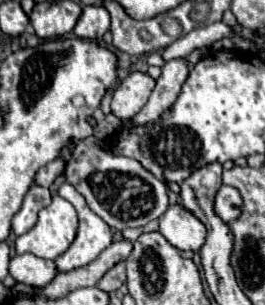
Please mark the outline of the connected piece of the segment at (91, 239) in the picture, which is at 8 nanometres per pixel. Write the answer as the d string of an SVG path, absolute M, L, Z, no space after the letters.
M68 182L60 186L58 194L76 208L78 218L80 218L76 240L70 244L70 248L64 254L60 254L54 260L58 272L70 272L74 268L90 264L104 248L108 248L112 244L112 230L102 218L98 218L86 206L86 200Z

